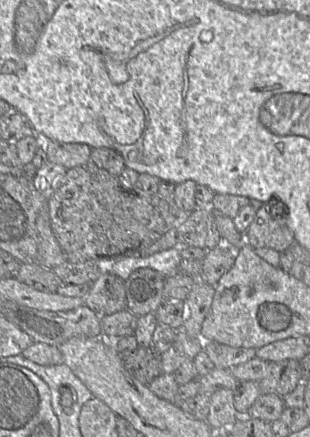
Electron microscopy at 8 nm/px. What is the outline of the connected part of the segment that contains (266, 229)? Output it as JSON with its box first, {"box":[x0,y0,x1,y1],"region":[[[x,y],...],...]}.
{"box":[244,198,294,253],"region":[[[277,198],[264,202],[244,234],[244,242],[253,248],[270,248],[279,253],[294,242],[288,226],[287,208]]]}

